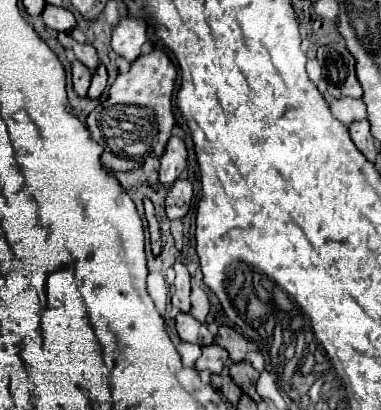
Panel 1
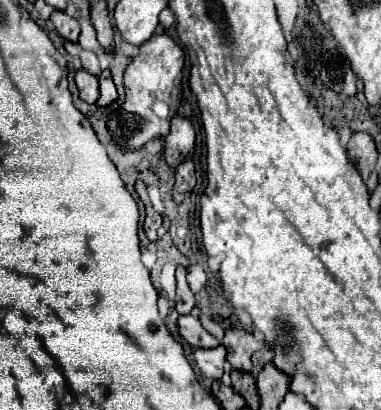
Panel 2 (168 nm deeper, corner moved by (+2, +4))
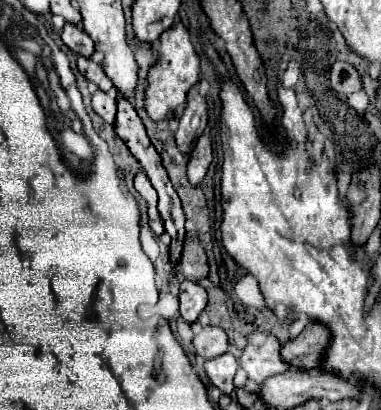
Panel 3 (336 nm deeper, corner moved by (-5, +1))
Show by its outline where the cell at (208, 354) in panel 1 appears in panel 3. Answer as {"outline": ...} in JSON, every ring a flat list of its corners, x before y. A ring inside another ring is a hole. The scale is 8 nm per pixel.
{"outline":[[226,352,226,354,218,356,218,358,206,360,204,368,206,368,206,374,208,374,208,378,210,378,210,382,214,386,218,386,224,394,232,394,232,390,234,390,232,378,234,378,234,374,238,370,238,362,230,352]]}

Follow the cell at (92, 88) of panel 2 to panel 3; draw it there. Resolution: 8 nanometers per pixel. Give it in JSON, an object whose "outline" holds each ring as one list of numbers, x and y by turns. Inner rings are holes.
{"outline":[[96,90,92,94,92,108,98,116,102,116,108,124,114,124,114,116,116,116,116,100,110,98,106,92]]}

